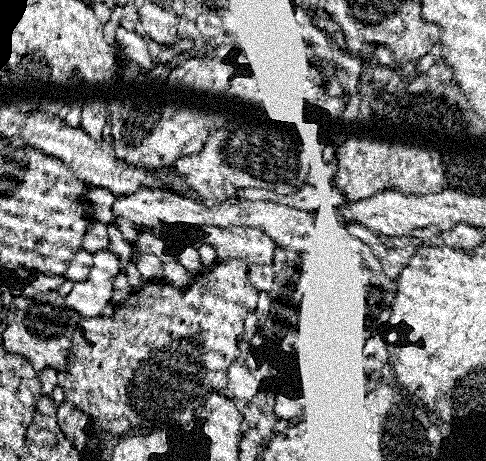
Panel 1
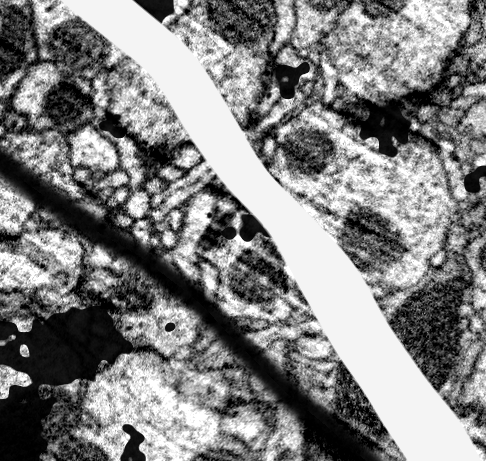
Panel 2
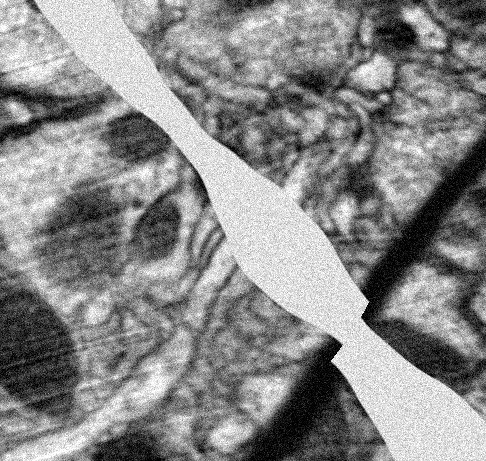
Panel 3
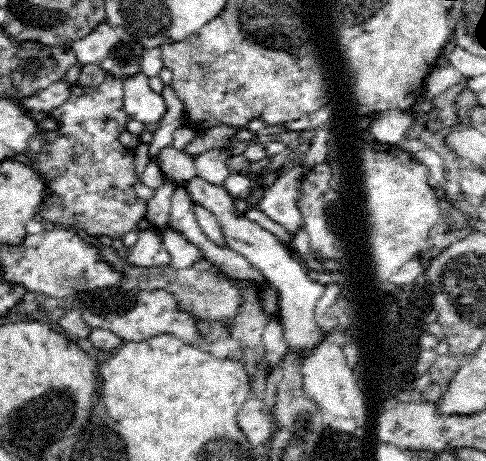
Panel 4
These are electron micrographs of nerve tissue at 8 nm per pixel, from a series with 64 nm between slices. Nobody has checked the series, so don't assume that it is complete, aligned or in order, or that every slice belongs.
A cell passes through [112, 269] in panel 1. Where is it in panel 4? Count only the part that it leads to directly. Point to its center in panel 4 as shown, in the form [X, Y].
[143, 107]

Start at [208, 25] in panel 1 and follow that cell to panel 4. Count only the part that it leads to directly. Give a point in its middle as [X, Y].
[475, 184]

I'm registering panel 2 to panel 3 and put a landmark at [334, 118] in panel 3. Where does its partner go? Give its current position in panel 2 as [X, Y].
[129, 205]

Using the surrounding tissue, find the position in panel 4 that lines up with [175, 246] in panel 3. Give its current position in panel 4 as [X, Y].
[324, 235]

